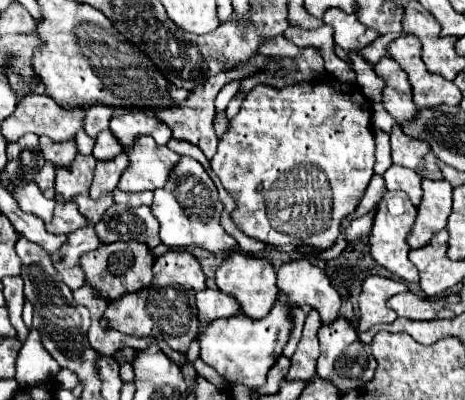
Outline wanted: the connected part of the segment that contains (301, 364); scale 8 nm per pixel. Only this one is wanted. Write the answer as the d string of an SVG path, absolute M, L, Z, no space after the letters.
M310 310L306 316L300 344L292 356L292 366L286 376L288 380L310 380L316 376L316 360L320 354L316 332L320 326L322 326L320 314L316 310Z

